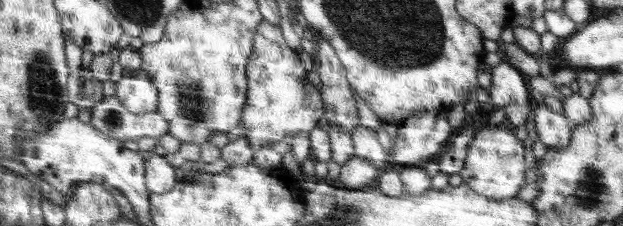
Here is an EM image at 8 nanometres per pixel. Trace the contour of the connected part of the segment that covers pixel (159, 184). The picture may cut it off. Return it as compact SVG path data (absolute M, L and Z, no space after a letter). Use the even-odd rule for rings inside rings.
M147 155L145 167L146 186L151 193L165 194L178 182L175 167L163 155Z

